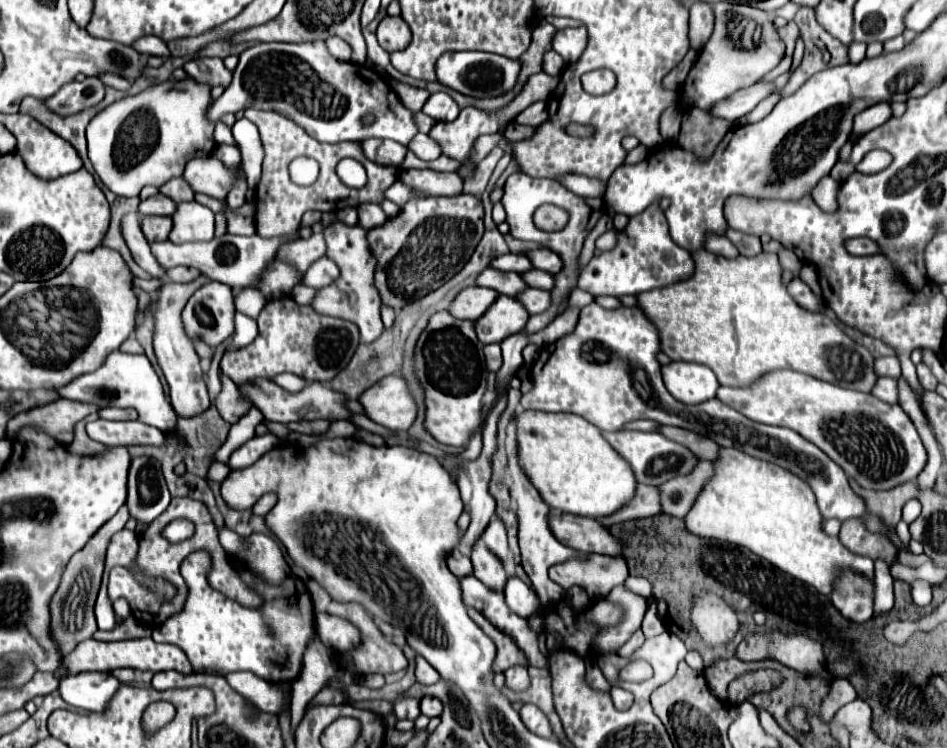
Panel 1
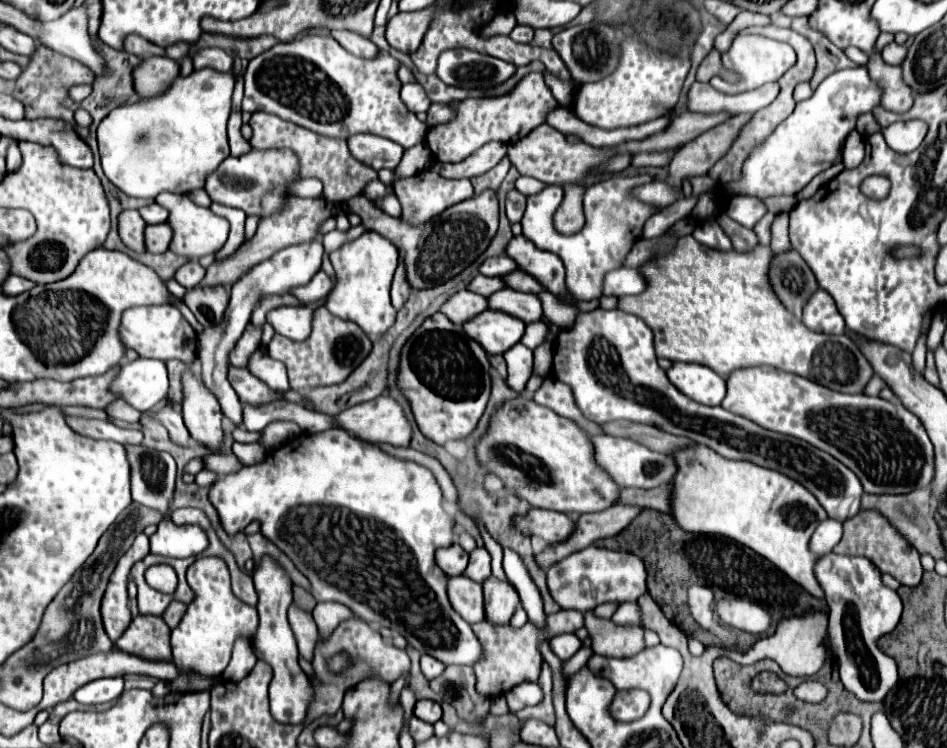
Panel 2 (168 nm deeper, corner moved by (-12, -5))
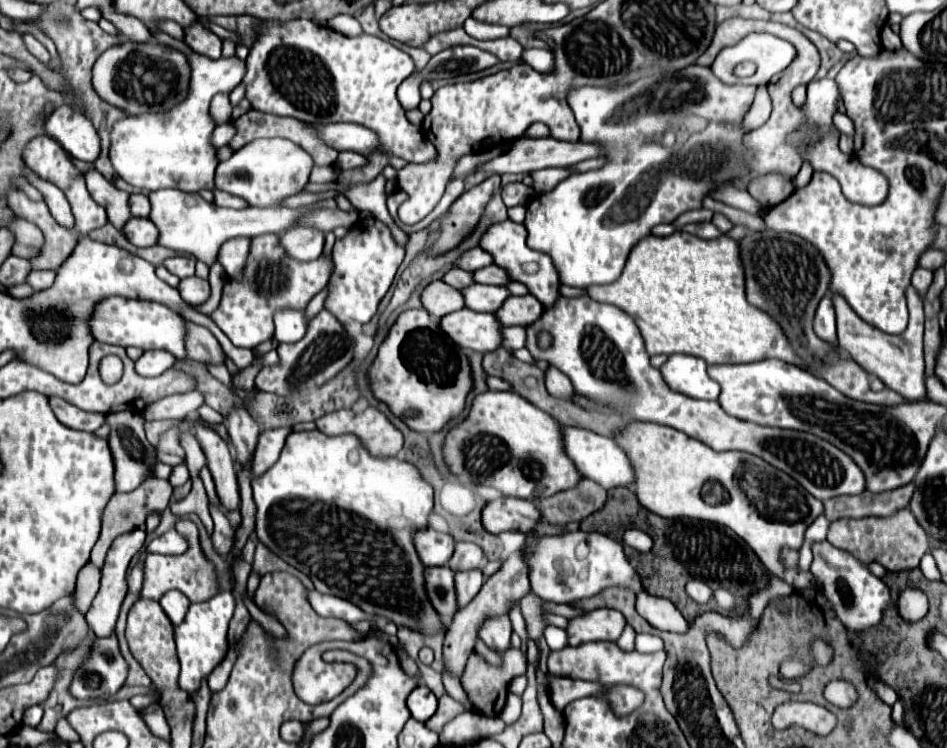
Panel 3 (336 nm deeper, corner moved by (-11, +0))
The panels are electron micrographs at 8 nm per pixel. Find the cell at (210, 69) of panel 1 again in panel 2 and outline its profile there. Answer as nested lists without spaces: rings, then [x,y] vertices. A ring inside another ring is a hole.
[[[206,48],[194,56],[194,70],[216,68],[218,72],[232,72],[232,56],[228,56],[220,48]]]

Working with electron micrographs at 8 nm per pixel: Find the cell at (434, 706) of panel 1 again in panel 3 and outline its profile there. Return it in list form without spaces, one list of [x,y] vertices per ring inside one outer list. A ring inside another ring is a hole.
[[[419,685],[409,693],[407,709],[411,711],[413,719],[425,723],[437,711],[437,697],[425,685]]]

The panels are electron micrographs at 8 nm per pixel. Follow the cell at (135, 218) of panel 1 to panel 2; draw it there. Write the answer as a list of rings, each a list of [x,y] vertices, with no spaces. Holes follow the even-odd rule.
[[[128,210],[118,216],[118,232],[120,232],[122,242],[138,254],[146,252],[144,230],[146,230],[146,222],[138,210]]]

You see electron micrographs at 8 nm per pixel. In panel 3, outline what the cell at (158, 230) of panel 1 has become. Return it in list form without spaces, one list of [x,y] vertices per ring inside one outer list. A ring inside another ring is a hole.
[[[131,217],[123,225],[123,235],[135,245],[135,247],[151,247],[157,243],[157,227],[149,219],[137,219]]]

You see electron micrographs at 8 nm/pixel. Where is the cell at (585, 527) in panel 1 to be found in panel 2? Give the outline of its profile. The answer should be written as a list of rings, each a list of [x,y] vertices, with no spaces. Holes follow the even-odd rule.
[[[532,508],[526,516],[516,520],[516,524],[520,524],[520,528],[524,528],[530,536],[536,534],[544,538],[548,544],[566,542],[576,528],[576,522],[568,514],[538,508]]]

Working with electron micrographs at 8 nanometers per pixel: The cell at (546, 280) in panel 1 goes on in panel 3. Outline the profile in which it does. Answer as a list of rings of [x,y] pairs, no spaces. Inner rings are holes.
[[[489,265],[479,271],[473,271],[473,281],[483,285],[507,285],[511,279],[507,279],[507,273],[501,267]]]

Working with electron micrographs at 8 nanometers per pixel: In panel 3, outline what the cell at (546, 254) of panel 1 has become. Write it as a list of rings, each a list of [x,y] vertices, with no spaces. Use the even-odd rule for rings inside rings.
[[[505,219],[501,223],[491,225],[485,235],[479,241],[479,247],[483,251],[487,251],[493,257],[493,263],[501,269],[507,271],[507,275],[511,277],[511,281],[519,281],[523,283],[531,295],[535,295],[543,307],[551,307],[551,303],[555,303],[555,299],[559,297],[559,279],[557,279],[557,271],[551,263],[551,259],[545,253],[537,253],[533,249],[527,247],[525,243],[527,239],[527,231],[523,225],[513,223],[511,219]]]

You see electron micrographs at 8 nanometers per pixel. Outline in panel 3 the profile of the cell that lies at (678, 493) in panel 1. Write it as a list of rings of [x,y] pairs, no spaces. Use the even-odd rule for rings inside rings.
[[[581,479],[575,487],[567,491],[559,491],[551,497],[539,499],[537,507],[541,513],[541,523],[565,525],[573,521],[581,521],[607,501],[607,491],[599,487],[595,481]]]

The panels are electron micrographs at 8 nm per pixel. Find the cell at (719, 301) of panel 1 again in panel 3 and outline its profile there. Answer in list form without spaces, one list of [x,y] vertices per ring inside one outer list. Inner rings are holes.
[[[685,231],[669,237],[647,235],[633,245],[621,277],[609,285],[587,287],[587,295],[625,311],[637,323],[649,355],[685,353],[705,359],[707,365],[775,357],[803,367],[779,325],[747,303],[739,249],[725,235],[709,241]]]

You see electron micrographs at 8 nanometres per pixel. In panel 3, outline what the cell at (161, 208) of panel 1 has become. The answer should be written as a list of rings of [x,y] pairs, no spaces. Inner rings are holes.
[[[133,193],[133,195],[129,197],[129,209],[131,209],[131,215],[133,215],[133,217],[147,217],[149,211],[151,211],[147,195]]]

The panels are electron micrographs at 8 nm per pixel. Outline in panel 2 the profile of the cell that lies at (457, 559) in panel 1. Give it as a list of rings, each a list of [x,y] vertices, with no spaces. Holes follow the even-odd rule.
[[[452,544],[452,548],[440,548],[440,552],[436,552],[436,560],[448,576],[462,576],[468,566],[468,552],[460,544]]]

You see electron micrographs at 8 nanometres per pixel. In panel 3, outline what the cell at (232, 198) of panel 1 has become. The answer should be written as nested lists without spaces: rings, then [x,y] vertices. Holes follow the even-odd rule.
[[[245,237],[231,239],[231,241],[227,241],[227,243],[221,245],[217,261],[223,265],[223,269],[227,271],[227,275],[231,275],[231,277],[237,279],[239,273],[241,273],[241,269],[243,269],[247,251],[249,251],[249,239],[245,239]]]

